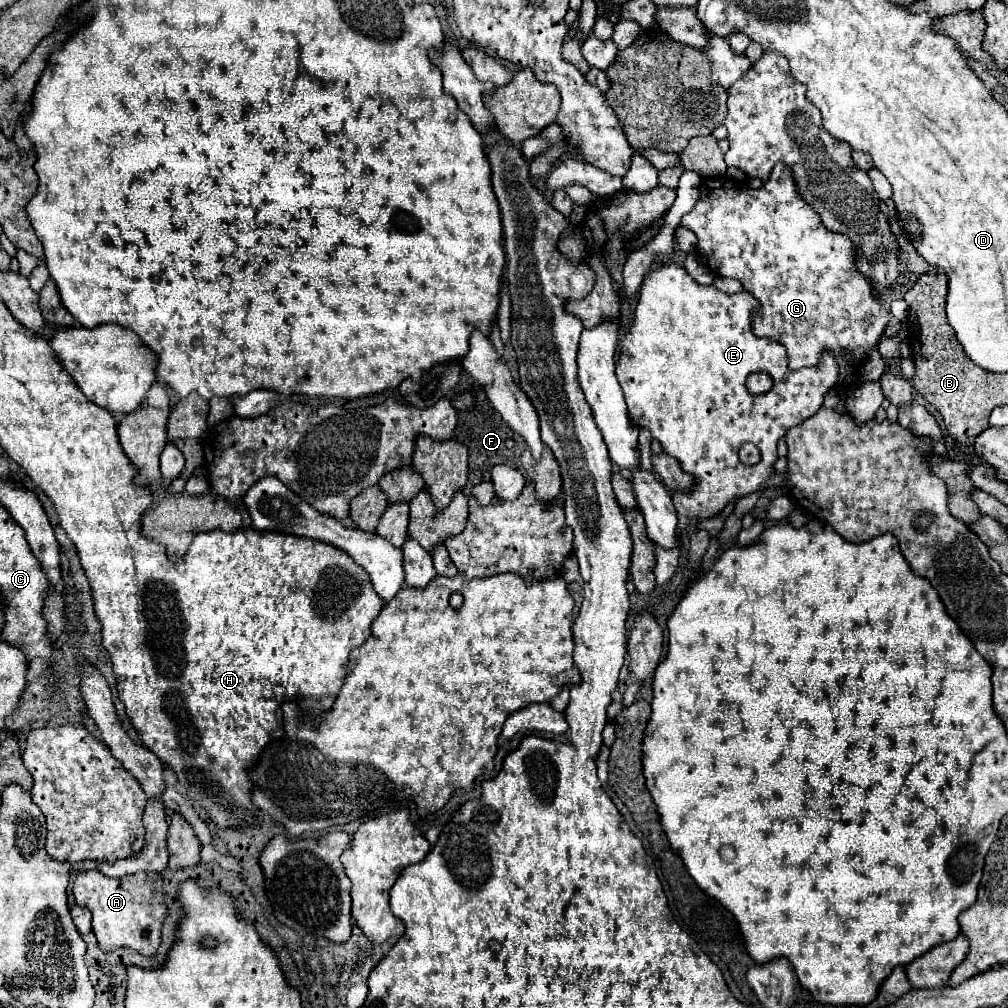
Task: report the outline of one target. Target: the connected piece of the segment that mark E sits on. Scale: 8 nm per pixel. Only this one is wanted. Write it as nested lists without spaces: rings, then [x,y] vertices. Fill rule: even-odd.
[[[668,263],[668,265],[662,265],[660,269],[654,269],[650,271],[644,281],[642,281],[642,287],[640,287],[640,301],[638,301],[638,307],[636,307],[636,317],[634,317],[634,323],[632,327],[628,329],[624,341],[622,341],[622,353],[620,353],[620,359],[616,363],[616,377],[622,385],[622,391],[624,391],[624,397],[626,397],[626,405],[628,405],[628,413],[630,413],[630,419],[634,421],[634,425],[638,427],[644,427],[644,429],[650,429],[652,437],[656,437],[660,443],[662,443],[662,449],[664,453],[672,455],[674,459],[680,461],[680,465],[684,467],[684,473],[696,477],[696,489],[692,489],[692,493],[672,493],[672,499],[674,499],[674,507],[676,507],[676,513],[678,513],[678,537],[684,533],[684,529],[690,525],[692,519],[706,519],[706,517],[712,517],[716,513],[720,513],[730,501],[738,499],[738,497],[744,497],[744,495],[750,495],[754,493],[762,483],[766,483],[772,475],[774,475],[774,461],[778,459],[778,453],[776,453],[776,445],[778,445],[778,439],[784,437],[788,433],[788,429],[800,425],[802,421],[806,421],[808,417],[812,417],[820,407],[822,407],[822,399],[824,399],[824,393],[834,387],[838,383],[838,361],[836,361],[836,355],[834,353],[828,353],[828,349],[824,353],[820,353],[820,365],[814,365],[814,367],[804,367],[804,369],[788,369],[788,355],[786,355],[786,349],[784,345],[780,345],[778,341],[772,341],[768,337],[756,337],[752,333],[752,315],[760,313],[760,305],[756,305],[756,299],[752,299],[752,295],[748,291],[740,291],[740,293],[734,293],[734,295],[726,295],[722,291],[718,291],[716,287],[704,287],[704,285],[698,285],[682,267],[678,267],[676,263]],[[750,373],[768,373],[772,379],[774,379],[774,385],[768,393],[762,393],[762,395],[754,395],[748,391],[746,387],[746,379]],[[744,443],[754,443],[760,453],[762,453],[762,461],[758,465],[744,465],[740,459],[738,459],[738,449],[744,445]]]

